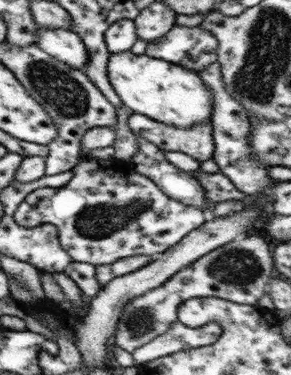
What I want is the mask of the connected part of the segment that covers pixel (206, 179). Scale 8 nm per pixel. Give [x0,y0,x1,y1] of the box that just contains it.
[191,171,251,206]

